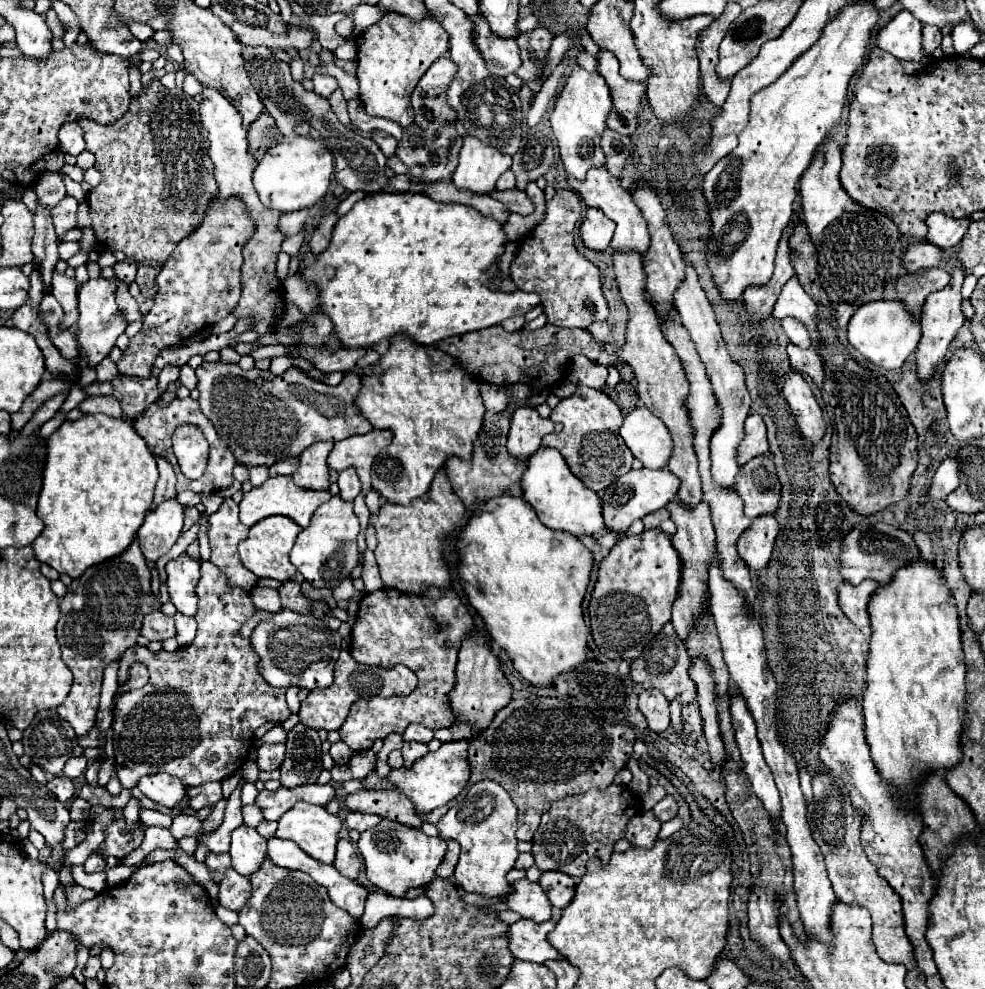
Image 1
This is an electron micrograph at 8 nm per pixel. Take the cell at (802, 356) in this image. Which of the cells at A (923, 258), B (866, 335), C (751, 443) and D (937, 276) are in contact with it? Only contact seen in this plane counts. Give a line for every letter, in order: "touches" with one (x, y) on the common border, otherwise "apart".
A: apart
B: apart
C: apart
D: apart

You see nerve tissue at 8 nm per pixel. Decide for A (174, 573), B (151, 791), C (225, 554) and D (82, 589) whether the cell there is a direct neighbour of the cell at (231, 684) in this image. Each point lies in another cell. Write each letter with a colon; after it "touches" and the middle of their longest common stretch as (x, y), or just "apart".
A: touches (196, 588)
B: touches (166, 773)
C: touches (227, 577)
D: touches (125, 651)

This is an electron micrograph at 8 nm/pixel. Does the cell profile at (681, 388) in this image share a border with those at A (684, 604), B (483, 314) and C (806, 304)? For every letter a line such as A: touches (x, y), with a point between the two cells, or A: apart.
A: touches (685, 506)
B: apart
C: apart

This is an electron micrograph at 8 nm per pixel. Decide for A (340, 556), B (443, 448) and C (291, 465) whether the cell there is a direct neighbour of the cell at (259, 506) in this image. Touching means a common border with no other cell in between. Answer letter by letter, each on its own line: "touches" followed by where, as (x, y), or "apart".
A: touches (316, 510)
B: apart
C: touches (280, 474)

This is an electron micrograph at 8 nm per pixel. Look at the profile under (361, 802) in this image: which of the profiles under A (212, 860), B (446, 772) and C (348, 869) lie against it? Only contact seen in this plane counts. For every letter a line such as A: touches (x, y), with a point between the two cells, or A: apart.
A: apart
B: touches (409, 802)
C: apart

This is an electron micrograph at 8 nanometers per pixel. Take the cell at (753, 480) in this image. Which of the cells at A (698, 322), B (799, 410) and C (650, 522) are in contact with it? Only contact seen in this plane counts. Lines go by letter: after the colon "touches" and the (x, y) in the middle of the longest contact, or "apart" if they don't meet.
A: touches (735, 478)
B: apart
C: apart

